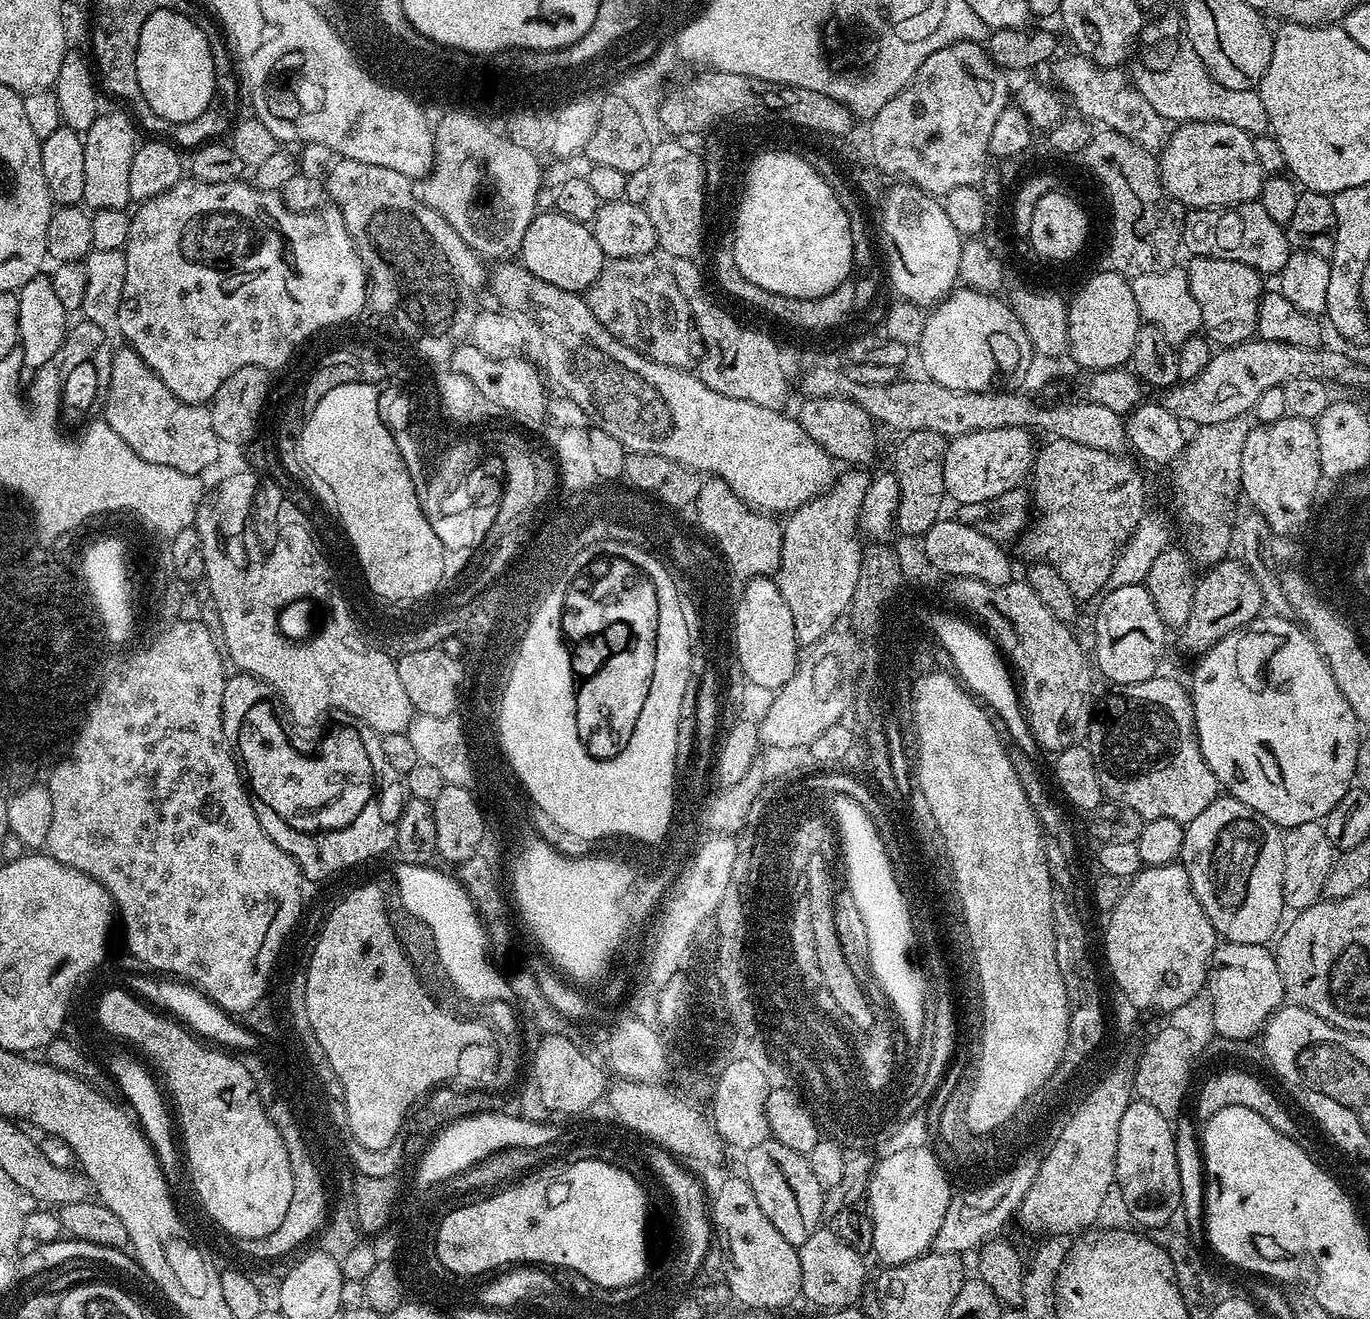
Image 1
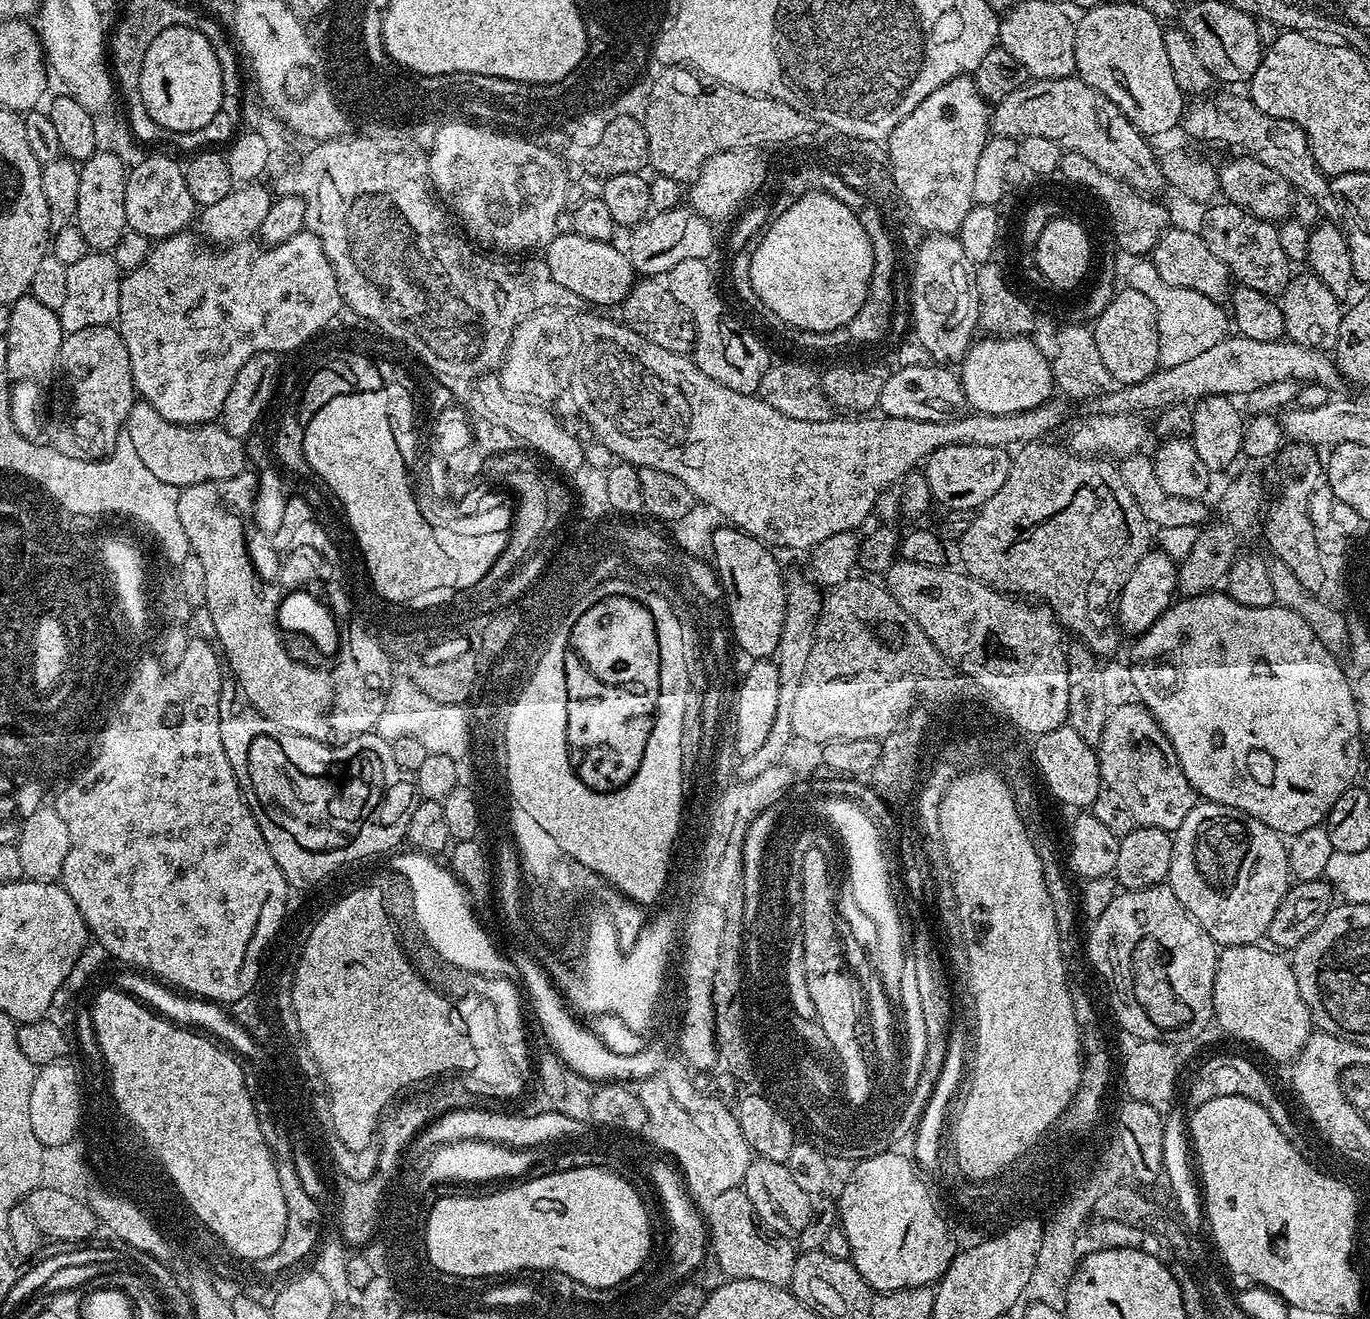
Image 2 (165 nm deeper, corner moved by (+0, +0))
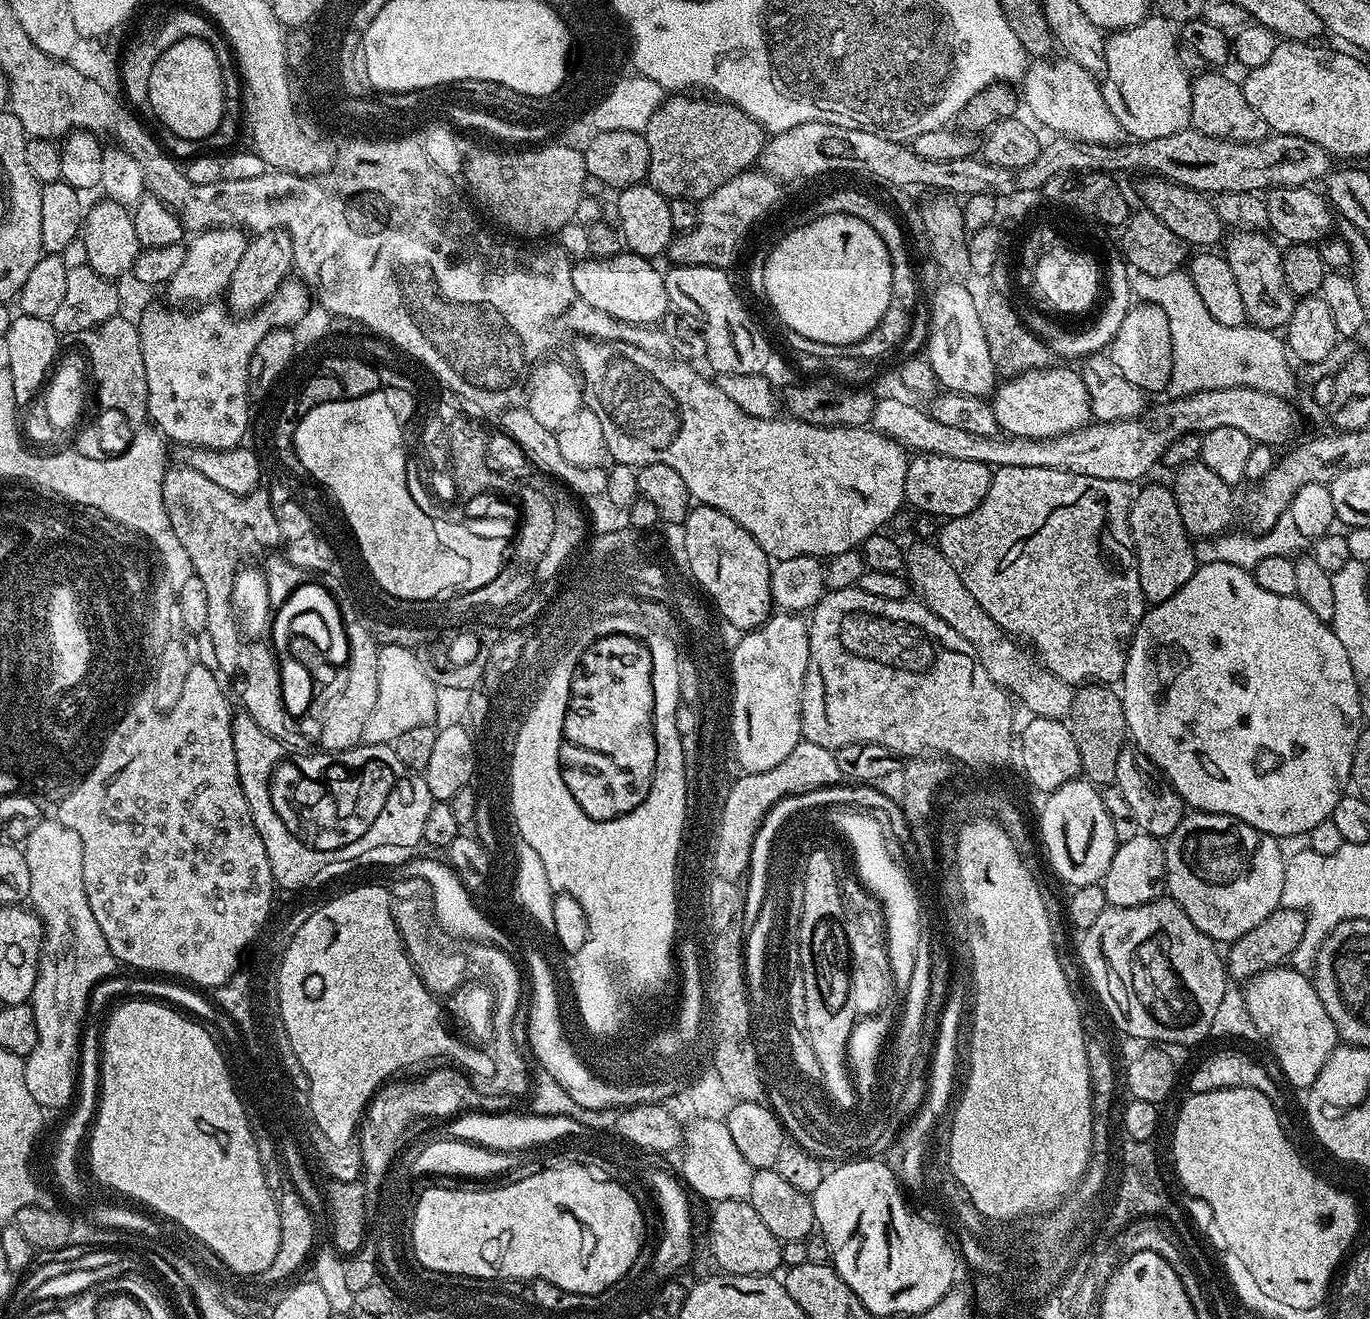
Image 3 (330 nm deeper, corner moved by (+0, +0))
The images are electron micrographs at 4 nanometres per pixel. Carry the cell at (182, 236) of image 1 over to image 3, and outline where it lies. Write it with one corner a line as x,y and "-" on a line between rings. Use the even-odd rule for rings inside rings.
289,278
281,282
276,293
250,316
237,318
220,302
209,302
191,310
177,310
172,306
146,309
138,319
138,327
142,362
146,362
148,420
156,423
161,428
157,429
171,443
173,440
179,446
213,448
218,451
241,447
245,443
244,435
248,432
248,371
254,346
258,346
266,334
299,325
308,305
308,294
307,284

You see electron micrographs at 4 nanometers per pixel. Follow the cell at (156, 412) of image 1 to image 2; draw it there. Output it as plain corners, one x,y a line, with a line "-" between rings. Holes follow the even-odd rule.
137,402
132,405
128,415
126,434
134,442
134,450
138,453
138,458
142,458
146,470
150,470
150,474
154,474
154,478
158,478
158,482
166,482
181,490
194,486
198,482
214,482
215,480
234,478
246,468
246,464
244,464
245,441
239,436
230,434
216,422
175,424
162,418
162,414
158,414
158,410
154,410
154,406

